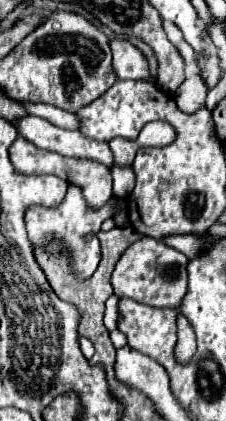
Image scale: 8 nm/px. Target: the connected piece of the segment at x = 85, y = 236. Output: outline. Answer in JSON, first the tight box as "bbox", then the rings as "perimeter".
{"bbox":[26,184,120,278],"perimeter":[[[70,184],[60,208],[28,208],[28,212],[26,212],[28,238],[36,246],[44,246],[48,242],[48,236],[60,238],[72,254],[72,268],[78,274],[78,278],[88,278],[88,276],[92,276],[92,272],[96,270],[96,266],[100,262],[100,246],[98,246],[98,240],[94,234],[100,230],[102,222],[112,218],[118,210],[120,210],[120,198],[116,198],[116,196],[112,196],[108,200],[108,204],[104,204],[100,208],[90,208],[88,202],[84,200],[80,188]]]}

